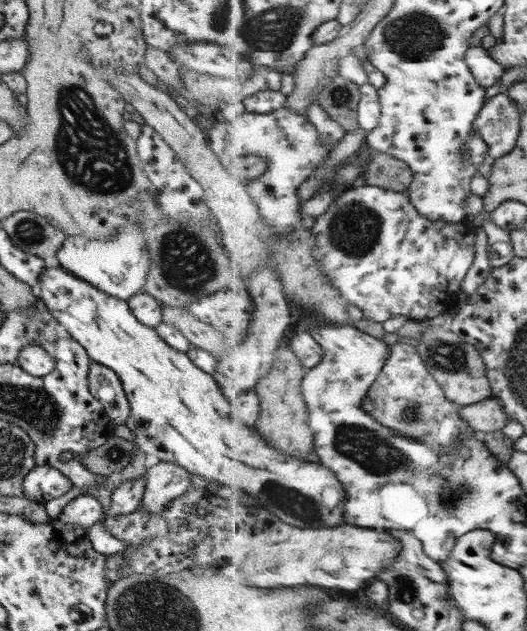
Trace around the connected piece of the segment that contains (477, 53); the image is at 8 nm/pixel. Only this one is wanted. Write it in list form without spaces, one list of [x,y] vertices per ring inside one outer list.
[[[482,46],[470,47],[466,55],[466,62],[469,63],[478,83],[485,88],[492,87],[494,83],[500,83],[502,75],[506,73],[505,67],[489,54],[488,49]]]

